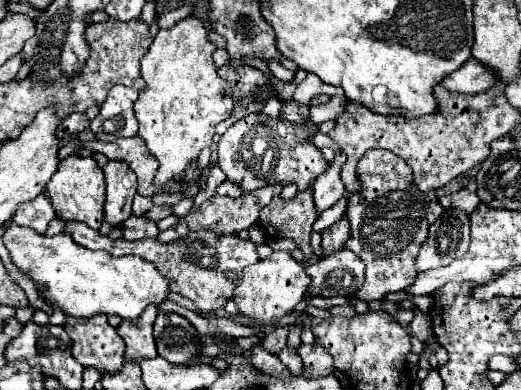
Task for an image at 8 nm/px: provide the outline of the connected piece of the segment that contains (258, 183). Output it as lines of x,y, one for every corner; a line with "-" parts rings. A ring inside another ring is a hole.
256,113
234,123
220,137
218,165
232,183
240,185
242,195
246,195
272,183
296,183
298,191
306,191
316,175
324,173
326,165
330,163
324,159
322,149
318,149
312,141
306,141
306,145
298,145
298,141
294,141
294,125
286,125
282,119
270,119
262,113

